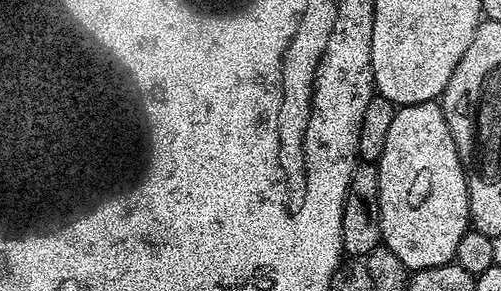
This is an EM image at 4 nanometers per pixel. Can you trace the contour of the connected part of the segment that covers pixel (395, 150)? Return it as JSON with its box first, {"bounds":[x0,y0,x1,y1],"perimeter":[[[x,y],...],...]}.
{"bounds":[377,101,471,273],"perimeter":[[[438,101],[428,103],[408,103],[399,106],[392,117],[392,126],[388,128],[388,142],[384,145],[384,153],[377,161],[378,176],[380,177],[380,189],[378,190],[378,220],[382,226],[382,243],[404,261],[407,271],[413,273],[420,270],[432,269],[433,267],[444,266],[447,263],[455,262],[454,254],[460,245],[460,237],[471,230],[470,202],[468,201],[468,185],[466,184],[466,170],[456,149],[456,141],[448,129],[448,121],[442,112],[442,104]]]}

